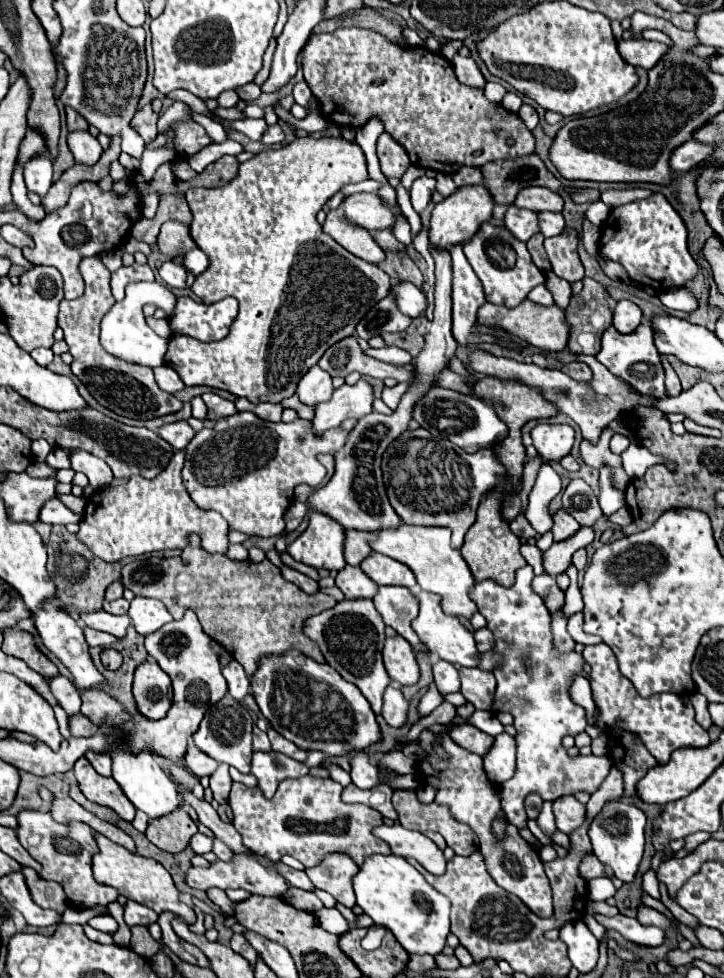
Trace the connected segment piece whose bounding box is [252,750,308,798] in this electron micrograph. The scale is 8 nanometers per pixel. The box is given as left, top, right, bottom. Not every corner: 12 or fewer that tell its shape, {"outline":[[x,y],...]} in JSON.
{"outline":[[254,752],[252,774],[266,798],[308,766],[280,752]]}

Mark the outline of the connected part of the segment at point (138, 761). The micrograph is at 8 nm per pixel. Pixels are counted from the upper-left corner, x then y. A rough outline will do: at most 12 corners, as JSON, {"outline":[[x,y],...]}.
{"outline":[[112,746],[112,778],[148,818],[182,806],[156,756]]}

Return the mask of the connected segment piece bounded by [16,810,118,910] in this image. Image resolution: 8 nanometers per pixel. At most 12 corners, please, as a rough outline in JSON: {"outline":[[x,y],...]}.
{"outline":[[20,810],[20,844],[58,882],[70,908],[108,906],[116,888],[92,876],[94,832]]}

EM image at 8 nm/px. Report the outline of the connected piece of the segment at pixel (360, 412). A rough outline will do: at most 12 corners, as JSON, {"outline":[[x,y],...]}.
{"outline":[[366,380],[340,386],[314,406],[312,432],[336,428],[346,418],[372,412]]}

